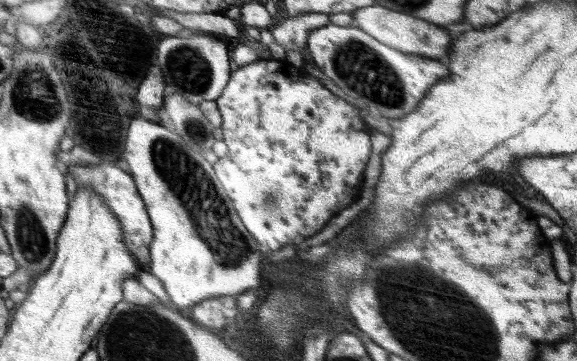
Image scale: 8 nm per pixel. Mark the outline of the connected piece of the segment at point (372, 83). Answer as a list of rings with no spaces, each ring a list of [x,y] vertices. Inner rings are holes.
[[[331,22],[324,27],[316,27],[309,31],[308,46],[306,53],[312,58],[314,64],[325,74],[329,76],[337,85],[337,88],[343,90],[345,101],[356,107],[358,110],[363,107],[371,113],[387,119],[397,119],[409,112],[413,112],[419,102],[423,101],[424,96],[430,88],[437,82],[449,76],[447,66],[443,66],[438,59],[419,56],[417,54],[405,54],[399,52],[396,48],[391,48],[379,40],[374,39],[361,28],[353,25],[337,26]]]

